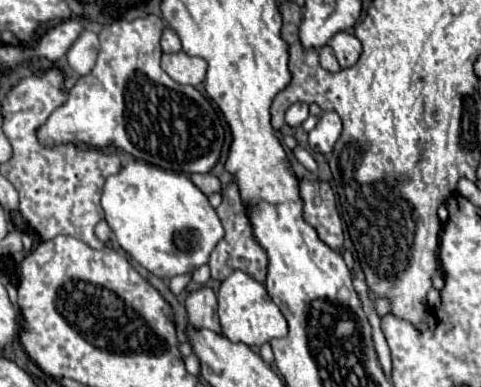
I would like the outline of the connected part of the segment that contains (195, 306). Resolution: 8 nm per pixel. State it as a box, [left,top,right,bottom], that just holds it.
[185,286,221,332]

